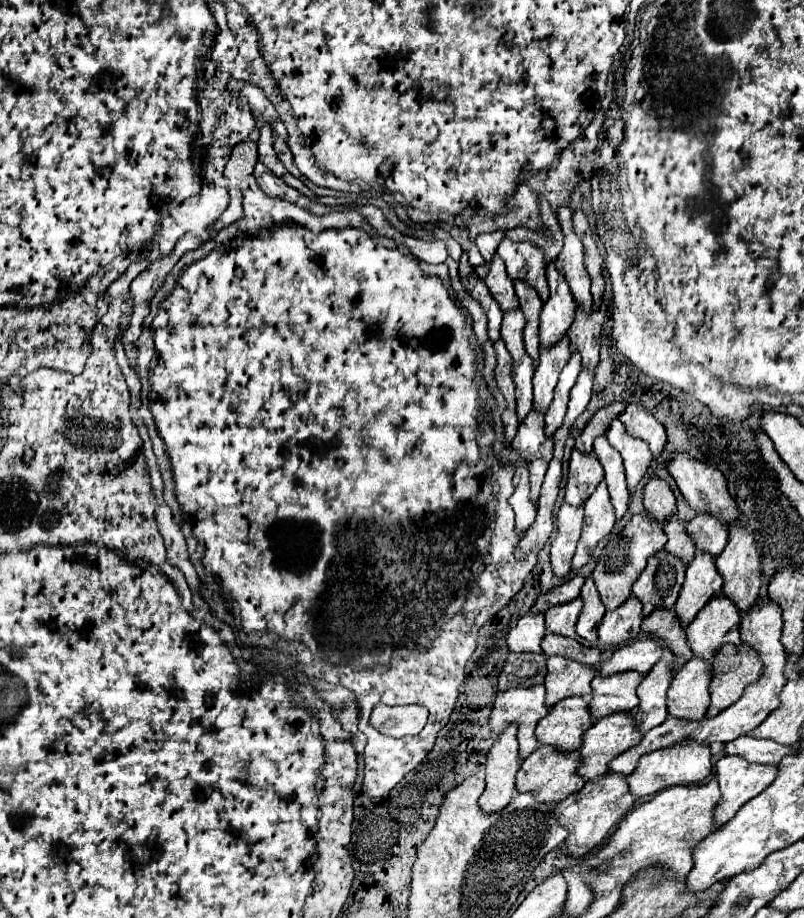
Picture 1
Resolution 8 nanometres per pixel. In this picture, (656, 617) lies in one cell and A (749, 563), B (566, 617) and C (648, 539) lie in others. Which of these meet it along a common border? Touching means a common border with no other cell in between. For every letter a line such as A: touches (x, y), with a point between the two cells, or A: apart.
A: apart
B: apart
C: apart

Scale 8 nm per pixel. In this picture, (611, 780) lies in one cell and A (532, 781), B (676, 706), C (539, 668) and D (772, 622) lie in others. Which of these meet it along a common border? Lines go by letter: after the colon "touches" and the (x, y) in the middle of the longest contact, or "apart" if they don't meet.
A: touches (571, 793)
B: apart
C: apart
D: touches (618, 773)

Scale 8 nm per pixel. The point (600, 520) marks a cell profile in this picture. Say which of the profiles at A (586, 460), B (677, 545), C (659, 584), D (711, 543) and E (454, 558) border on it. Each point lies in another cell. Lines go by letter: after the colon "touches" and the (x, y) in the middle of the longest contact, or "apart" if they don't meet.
A: touches (591, 491)
B: apart
C: apart
D: apart
E: apart

